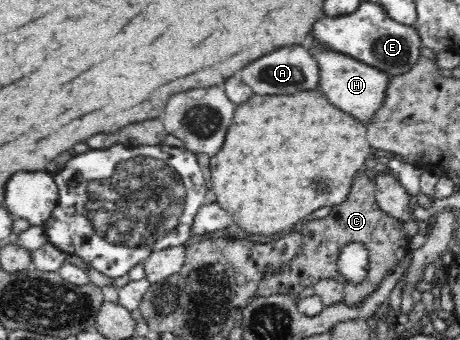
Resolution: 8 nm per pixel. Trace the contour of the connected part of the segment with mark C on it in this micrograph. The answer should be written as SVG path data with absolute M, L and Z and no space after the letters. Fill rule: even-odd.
M363 170L360 171L353 180L351 192L349 192L345 202L332 206L325 218L308 220L306 224L302 225L299 231L304 243L302 251L289 260L287 264L273 272L267 272L261 277L257 287L258 296L288 294L297 298L306 286L314 286L321 279L333 279L343 285L343 301L349 306L359 306L369 294L377 290L377 286L381 284L387 270L402 264L407 254L411 252L409 247L411 237L407 236L404 231L403 221L389 216L379 208L375 191L375 180L369 179ZM348 242L361 242L367 247L369 253L367 276L357 286L346 282L337 268L340 248Z

